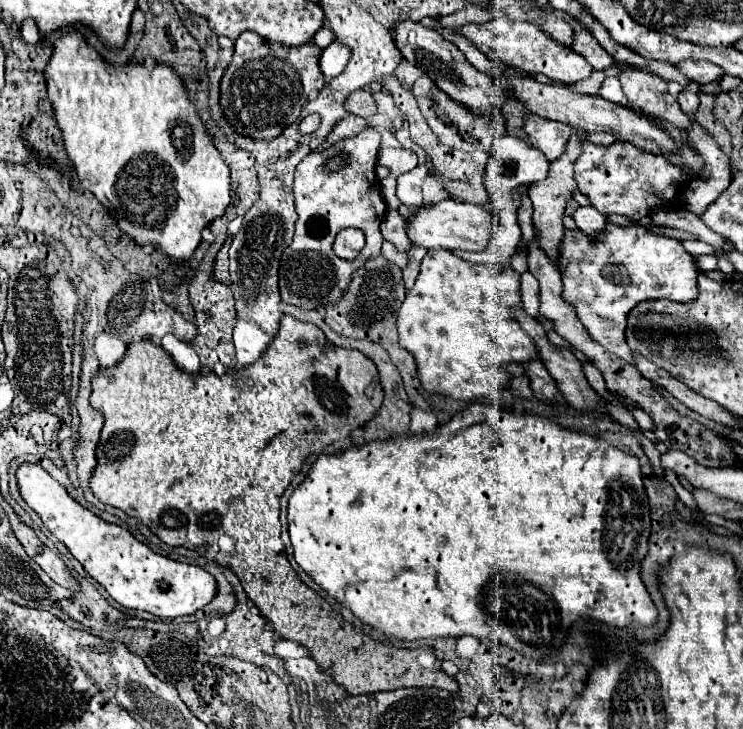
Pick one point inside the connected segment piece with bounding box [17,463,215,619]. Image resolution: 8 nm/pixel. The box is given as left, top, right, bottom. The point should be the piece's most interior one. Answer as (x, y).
(126, 569)

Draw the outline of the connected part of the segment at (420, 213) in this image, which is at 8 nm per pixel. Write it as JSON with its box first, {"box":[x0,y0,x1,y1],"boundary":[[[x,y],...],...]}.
{"box":[407,199,497,251],"boundary":[[[443,199],[437,205],[417,207],[413,217],[407,219],[407,237],[413,245],[425,249],[461,249],[461,251],[483,251],[489,247],[493,233],[497,229],[497,217],[481,205],[459,203],[453,199]]]}

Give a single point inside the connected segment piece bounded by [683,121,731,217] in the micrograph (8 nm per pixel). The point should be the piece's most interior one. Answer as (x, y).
(699, 193)

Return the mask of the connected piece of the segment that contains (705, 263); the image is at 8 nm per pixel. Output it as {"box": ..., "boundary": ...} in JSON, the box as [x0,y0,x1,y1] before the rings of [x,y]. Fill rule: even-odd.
{"box":[694,255,717,273],"boundary":[[[701,255],[694,261],[697,269],[702,273],[717,269],[717,258],[713,255]]]}

